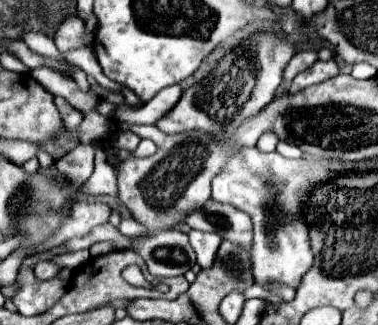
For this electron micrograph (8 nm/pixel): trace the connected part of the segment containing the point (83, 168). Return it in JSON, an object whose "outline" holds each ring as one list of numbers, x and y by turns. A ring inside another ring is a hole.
{"outline":[[80,143,70,153,60,157,54,165,56,165,58,175,66,177,74,185,80,185,94,171,94,147]]}

